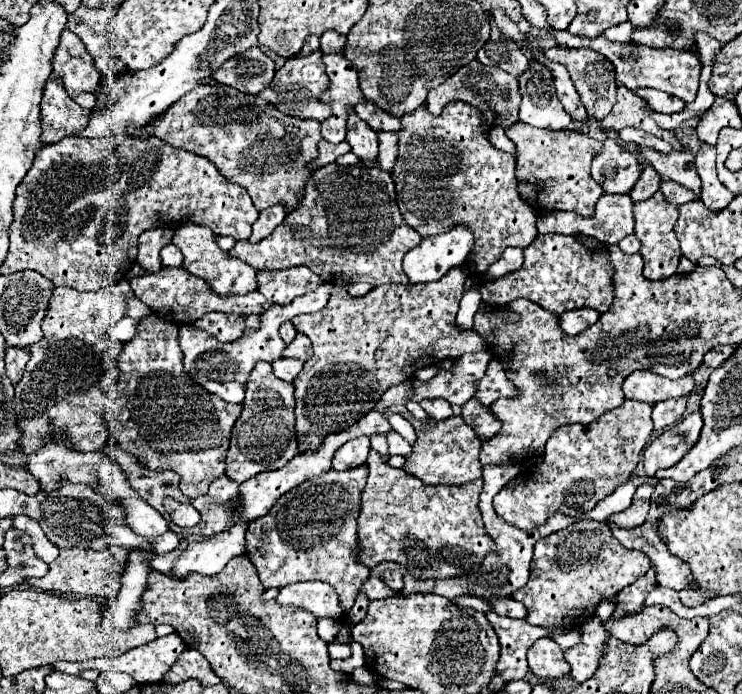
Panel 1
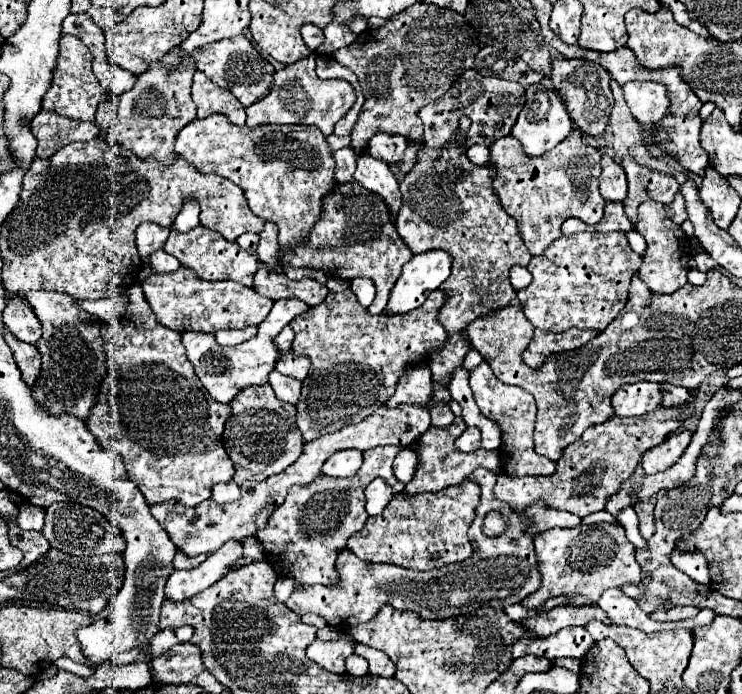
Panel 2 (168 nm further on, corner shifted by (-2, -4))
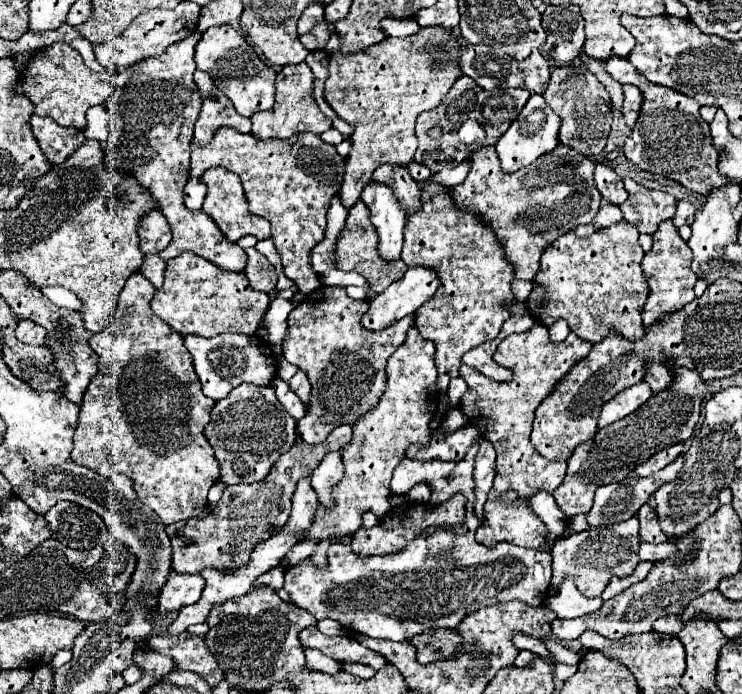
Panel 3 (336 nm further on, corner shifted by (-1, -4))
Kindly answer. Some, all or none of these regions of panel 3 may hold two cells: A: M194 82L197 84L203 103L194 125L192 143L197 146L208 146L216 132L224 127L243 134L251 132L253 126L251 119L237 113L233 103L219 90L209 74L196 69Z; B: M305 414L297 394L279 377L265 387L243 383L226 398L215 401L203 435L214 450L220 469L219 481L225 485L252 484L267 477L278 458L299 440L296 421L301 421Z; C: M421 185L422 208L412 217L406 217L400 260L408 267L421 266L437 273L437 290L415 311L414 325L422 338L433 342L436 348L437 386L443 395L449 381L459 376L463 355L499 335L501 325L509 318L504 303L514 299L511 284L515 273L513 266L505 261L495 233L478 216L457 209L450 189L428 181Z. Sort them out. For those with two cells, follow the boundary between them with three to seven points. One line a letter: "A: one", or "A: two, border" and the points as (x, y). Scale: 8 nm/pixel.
A: one
B: two, border (270, 384), (280, 404), (295, 421)
C: one

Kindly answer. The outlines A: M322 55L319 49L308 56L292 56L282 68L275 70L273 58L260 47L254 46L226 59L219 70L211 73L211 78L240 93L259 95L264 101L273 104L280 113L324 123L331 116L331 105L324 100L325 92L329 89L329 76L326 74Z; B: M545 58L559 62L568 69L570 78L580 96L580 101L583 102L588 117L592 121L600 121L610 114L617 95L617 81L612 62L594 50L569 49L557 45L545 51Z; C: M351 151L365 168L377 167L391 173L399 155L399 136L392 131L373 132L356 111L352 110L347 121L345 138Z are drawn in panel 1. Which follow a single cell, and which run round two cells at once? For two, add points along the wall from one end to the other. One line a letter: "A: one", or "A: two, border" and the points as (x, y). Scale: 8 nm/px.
A: two, border (275, 70), (271, 82), (259, 94)
B: one
C: two, border (377, 133), (378, 150), (377, 166)

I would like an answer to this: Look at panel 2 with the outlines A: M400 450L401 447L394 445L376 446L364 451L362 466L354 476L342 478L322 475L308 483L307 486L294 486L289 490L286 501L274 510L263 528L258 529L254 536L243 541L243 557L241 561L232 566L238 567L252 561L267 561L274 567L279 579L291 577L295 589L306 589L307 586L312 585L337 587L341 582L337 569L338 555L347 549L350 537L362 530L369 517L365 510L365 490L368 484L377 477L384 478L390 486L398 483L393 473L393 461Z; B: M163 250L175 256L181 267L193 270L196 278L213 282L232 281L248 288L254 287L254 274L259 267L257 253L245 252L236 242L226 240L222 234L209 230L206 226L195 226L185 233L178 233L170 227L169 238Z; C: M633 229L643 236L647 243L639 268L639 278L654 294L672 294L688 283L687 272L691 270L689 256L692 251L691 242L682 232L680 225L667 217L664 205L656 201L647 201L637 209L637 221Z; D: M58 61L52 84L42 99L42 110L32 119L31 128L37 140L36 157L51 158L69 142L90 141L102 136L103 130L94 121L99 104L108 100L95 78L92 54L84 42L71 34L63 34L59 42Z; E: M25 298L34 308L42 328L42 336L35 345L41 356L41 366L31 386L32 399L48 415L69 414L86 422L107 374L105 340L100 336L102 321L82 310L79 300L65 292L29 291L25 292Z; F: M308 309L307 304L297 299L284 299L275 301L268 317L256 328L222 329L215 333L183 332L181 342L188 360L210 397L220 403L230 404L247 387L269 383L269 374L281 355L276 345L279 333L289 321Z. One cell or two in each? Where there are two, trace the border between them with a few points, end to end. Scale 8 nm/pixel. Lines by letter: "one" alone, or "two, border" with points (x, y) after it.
A: two, border (254, 535), (262, 547), (265, 560)
B: one
C: one
D: two, border (42, 109), (51, 109), (74, 119), (92, 121)
E: one
F: two, border (256, 328), (251, 337), (232, 346), (220, 344), (213, 336), (214, 333)

